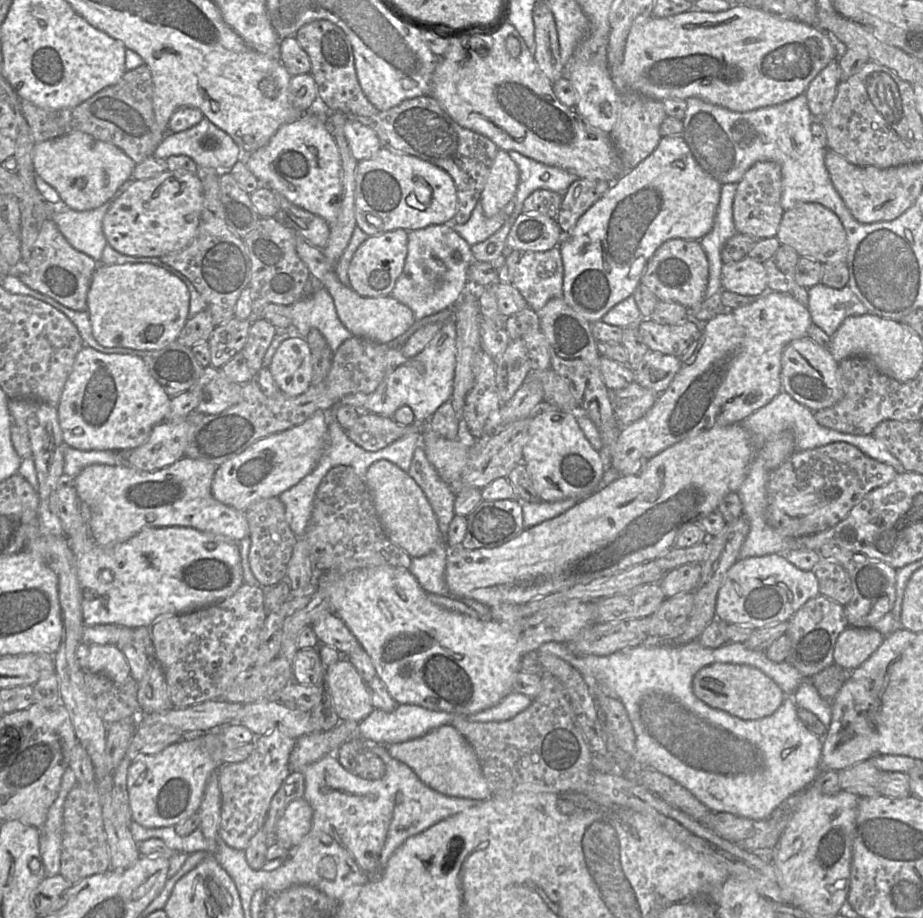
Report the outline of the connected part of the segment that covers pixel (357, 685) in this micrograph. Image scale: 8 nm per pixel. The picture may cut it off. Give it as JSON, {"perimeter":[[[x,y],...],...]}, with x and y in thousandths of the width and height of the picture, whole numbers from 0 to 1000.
{"perimeter":[[[374,717],[353,727],[349,747],[359,757],[368,785],[390,788],[405,775],[395,743]]]}

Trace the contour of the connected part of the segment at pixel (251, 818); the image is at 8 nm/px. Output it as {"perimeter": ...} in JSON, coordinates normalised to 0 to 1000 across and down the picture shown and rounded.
{"perimeter":[[[295,795],[276,804],[275,816],[268,827],[237,837],[239,890],[236,910],[248,923],[264,927],[272,913],[285,902],[296,867],[315,842],[312,831],[320,807],[303,795]]]}

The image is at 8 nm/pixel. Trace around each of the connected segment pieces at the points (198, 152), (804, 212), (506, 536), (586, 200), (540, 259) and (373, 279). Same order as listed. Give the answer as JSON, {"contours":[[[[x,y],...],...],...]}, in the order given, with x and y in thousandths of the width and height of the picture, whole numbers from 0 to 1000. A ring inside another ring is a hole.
{"contours":[[[[222,127],[213,136],[200,143],[182,145],[166,167],[166,170],[179,173],[190,169],[206,171],[216,184],[233,183],[237,187],[249,187],[255,178],[262,173],[262,166],[257,156]]],[[[868,221],[849,230],[840,258],[846,267],[860,271],[867,280],[876,280],[889,288],[917,284],[919,277],[918,257],[909,236],[886,221]]],[[[562,544],[522,545],[505,562],[506,576],[499,597],[536,597],[568,577]]],[[[625,195],[610,212],[601,237],[610,255],[616,254],[628,236],[647,220],[662,204],[653,196]]],[[[605,268],[589,275],[567,275],[557,294],[555,310],[564,319],[572,334],[583,340],[595,327],[609,324],[611,290]]],[[[428,249],[400,257],[386,272],[378,292],[379,312],[394,324],[421,322],[434,300],[442,277],[442,252]]]]}

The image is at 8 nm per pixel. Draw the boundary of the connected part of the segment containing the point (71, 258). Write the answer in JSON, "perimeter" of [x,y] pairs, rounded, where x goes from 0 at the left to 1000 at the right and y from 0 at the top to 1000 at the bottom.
{"perimeter":[[[56,239],[44,243],[34,282],[28,288],[30,294],[20,301],[27,310],[76,337],[94,339],[94,321],[107,286],[78,269]]]}

